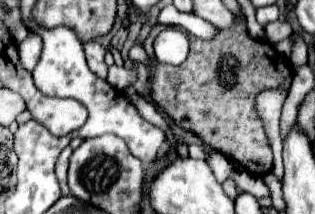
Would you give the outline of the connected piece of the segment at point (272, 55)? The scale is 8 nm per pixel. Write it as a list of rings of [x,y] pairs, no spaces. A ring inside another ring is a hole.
[[[241,16],[233,20],[229,28],[219,28],[215,38],[201,40],[193,34],[187,34],[191,52],[187,60],[179,66],[171,64],[157,64],[153,70],[153,100],[165,114],[183,130],[189,130],[201,136],[207,144],[211,144],[217,152],[225,154],[229,160],[239,164],[249,174],[265,176],[273,164],[273,152],[269,138],[265,134],[263,122],[255,110],[255,98],[263,90],[289,90],[293,82],[293,72],[289,60],[279,54],[271,42],[251,38],[247,30],[247,18]]]

